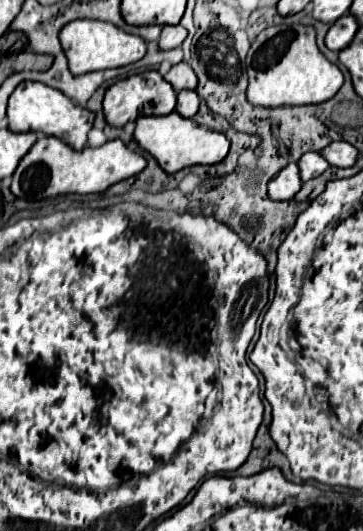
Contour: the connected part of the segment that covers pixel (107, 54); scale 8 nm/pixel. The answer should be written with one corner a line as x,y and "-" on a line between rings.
81,18
81,20
73,20
73,22
65,24
59,34
59,40
61,40
63,52
69,60
69,70
75,76
85,74
85,72
93,72
93,70
127,66
127,64
141,60
147,52
147,42
141,36
127,34
125,30
121,30
119,26
115,26
111,22
89,20
89,18

